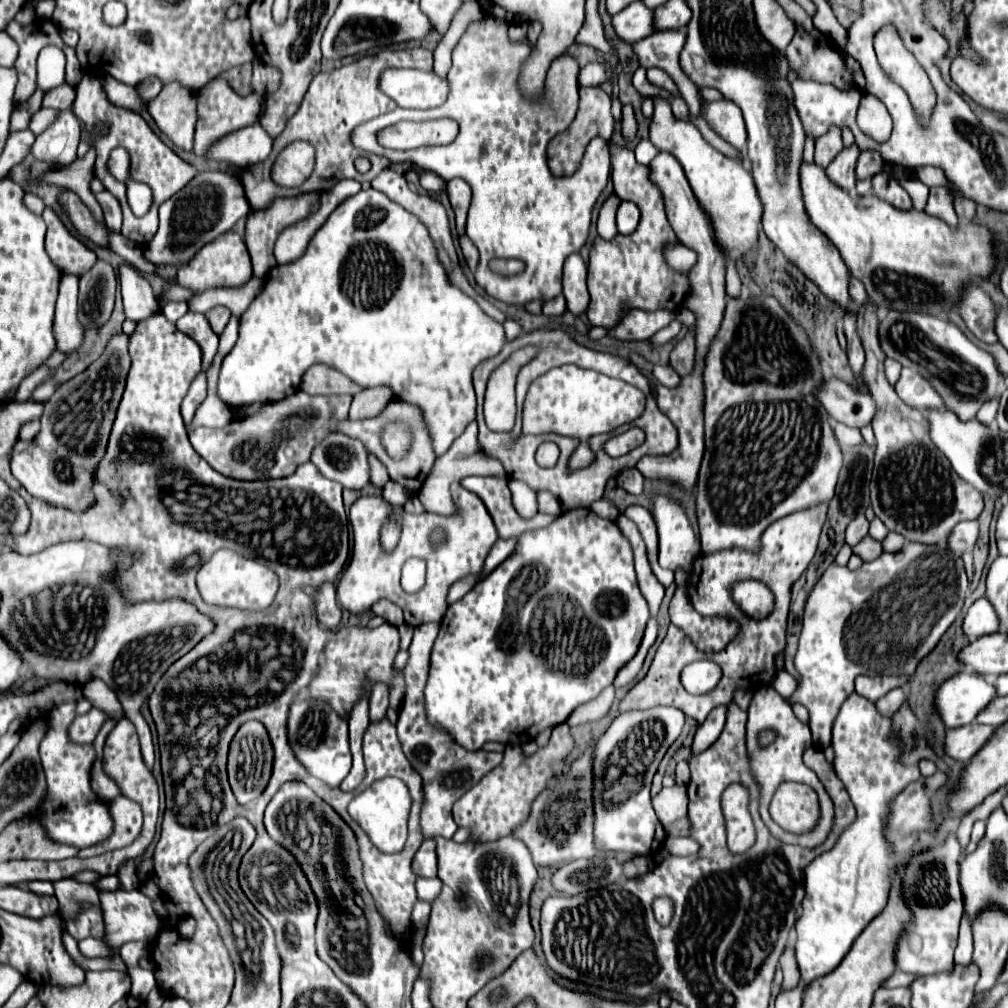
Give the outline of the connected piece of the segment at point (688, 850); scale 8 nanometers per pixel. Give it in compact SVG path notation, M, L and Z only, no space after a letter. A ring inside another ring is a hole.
M666 839L664 847L672 853L672 855L680 855L680 857L688 857L688 855L696 855L700 851L700 845L694 839Z

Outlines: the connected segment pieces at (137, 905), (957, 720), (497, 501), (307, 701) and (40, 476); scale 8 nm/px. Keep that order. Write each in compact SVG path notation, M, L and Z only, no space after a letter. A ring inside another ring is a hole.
M134 889L134 891L100 891L100 905L104 911L104 923L106 923L106 945L112 949L118 949L120 945L128 943L128 941L144 941L144 943L152 943L160 929L162 929L162 921L156 915L150 897L146 897L142 891Z
M962 671L944 685L940 685L936 693L936 707L942 715L946 727L962 727L970 725L980 709L996 697L996 687L974 671Z
M464 477L462 485L476 493L488 513L494 519L494 525L498 529L498 535L502 539L510 539L516 533L516 513L512 507L512 495L506 483L500 483L500 479L496 477Z
M308 695L296 699L290 707L288 737L296 757L314 777L322 779L330 787L338 787L342 783L352 765L348 747L348 721L340 717L326 701L316 701Z
M112 337L98 361L94 361L84 373L60 385L60 389L46 401L42 415L42 429L34 441L18 441L12 453L12 475L22 487L52 507L68 511L84 511L96 503L92 493L92 481L98 471L98 463L106 453L108 437L116 419L118 403L124 393L126 375L130 369L128 337ZM92 417L104 417L94 445L84 451L84 439L88 435L88 423Z

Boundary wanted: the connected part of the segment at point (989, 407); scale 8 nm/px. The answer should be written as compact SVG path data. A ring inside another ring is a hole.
M998 399L986 401L986 405L982 405L982 407L980 407L978 421L982 421L982 423L990 423L990 421L996 417L996 409L998 409Z

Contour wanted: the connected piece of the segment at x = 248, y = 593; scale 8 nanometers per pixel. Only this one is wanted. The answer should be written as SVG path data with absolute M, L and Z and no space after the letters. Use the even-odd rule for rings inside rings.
M222 549L208 563L204 563L198 571L198 589L206 603L212 605L228 605L244 611L262 611L266 609L278 591L278 577L274 571L270 571L266 565L260 565L256 561L240 559L230 549Z

